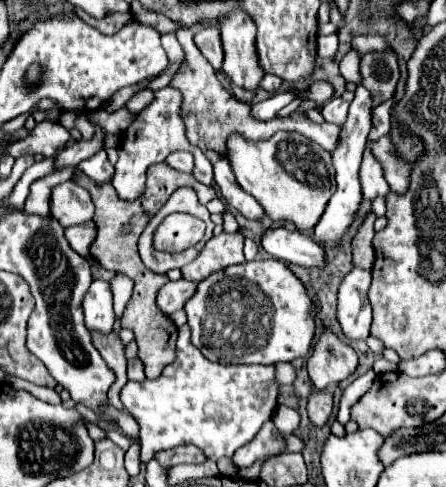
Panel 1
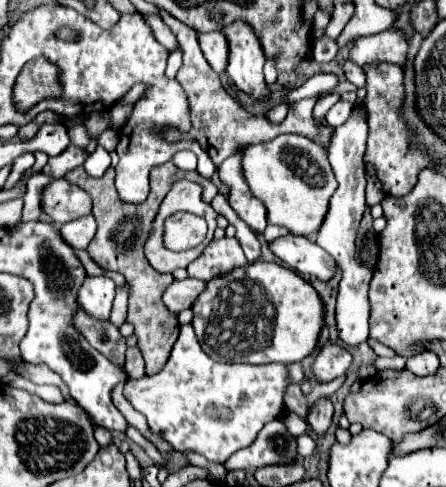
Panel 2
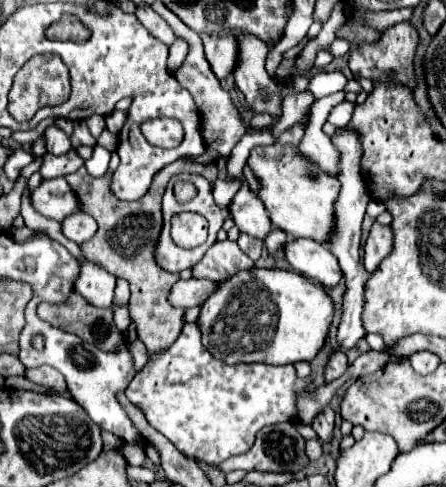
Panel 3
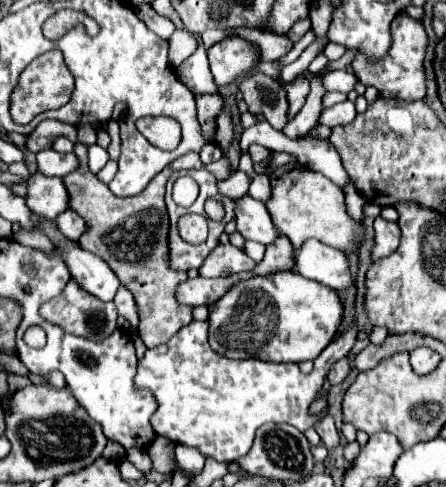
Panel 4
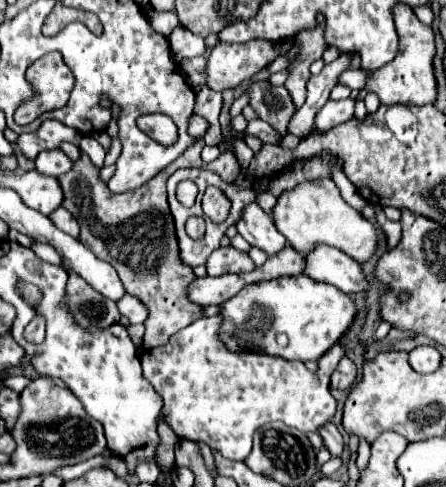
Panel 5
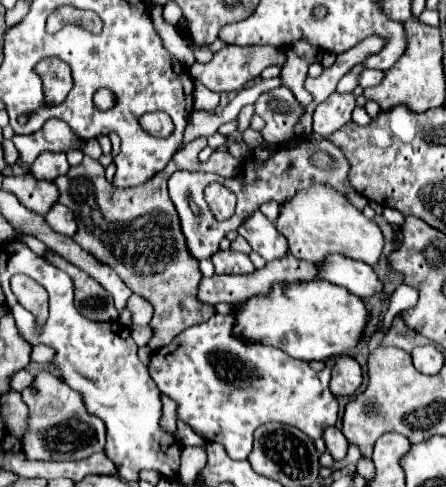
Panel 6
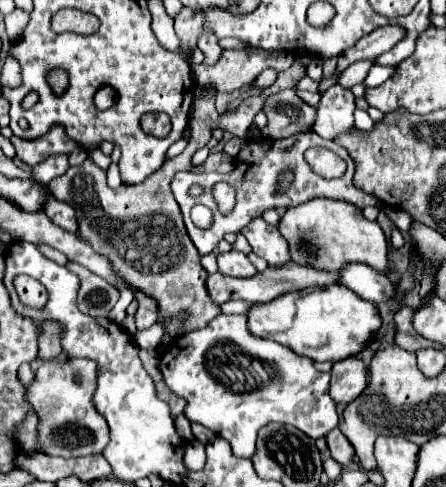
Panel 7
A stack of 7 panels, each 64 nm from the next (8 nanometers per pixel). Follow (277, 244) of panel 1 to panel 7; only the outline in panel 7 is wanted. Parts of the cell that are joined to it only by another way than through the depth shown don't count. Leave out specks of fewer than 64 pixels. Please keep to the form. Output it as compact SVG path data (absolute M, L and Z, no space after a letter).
M348 264L344 272L338 274L340 282L350 290L358 292L360 298L370 302L388 302L398 294L398 286L390 282L388 276L368 268L366 264Z

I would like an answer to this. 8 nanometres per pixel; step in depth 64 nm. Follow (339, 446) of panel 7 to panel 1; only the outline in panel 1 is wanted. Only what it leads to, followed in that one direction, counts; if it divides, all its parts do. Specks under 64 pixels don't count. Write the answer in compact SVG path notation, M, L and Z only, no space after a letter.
M316 390L308 400L308 416L316 428L326 426L332 414L332 394L328 390Z

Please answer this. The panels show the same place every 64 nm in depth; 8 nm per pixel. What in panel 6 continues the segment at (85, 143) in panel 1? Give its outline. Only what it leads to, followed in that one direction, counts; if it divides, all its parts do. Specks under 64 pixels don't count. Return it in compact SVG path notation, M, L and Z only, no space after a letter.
M44 152L32 166L30 172L32 176L36 176L38 180L48 180L52 182L54 178L66 174L70 168L66 154L64 152Z

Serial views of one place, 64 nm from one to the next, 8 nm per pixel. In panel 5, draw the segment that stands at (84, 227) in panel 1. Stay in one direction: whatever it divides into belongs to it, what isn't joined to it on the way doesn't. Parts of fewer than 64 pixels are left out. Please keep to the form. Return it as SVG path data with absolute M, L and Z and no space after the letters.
M58 208L58 210L54 210L50 216L48 216L54 224L56 224L56 228L60 228L62 232L66 232L66 234L70 234L70 236L74 236L74 238L78 238L78 232L80 232L80 226L78 226L78 222L76 222L76 218L66 210L66 208Z

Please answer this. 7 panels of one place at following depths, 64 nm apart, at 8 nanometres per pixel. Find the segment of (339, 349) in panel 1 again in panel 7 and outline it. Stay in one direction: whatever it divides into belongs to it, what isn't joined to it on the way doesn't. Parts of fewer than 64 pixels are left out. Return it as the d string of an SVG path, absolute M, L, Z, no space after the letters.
M346 358L332 366L330 396L336 404L350 404L368 384L368 368L358 358Z

